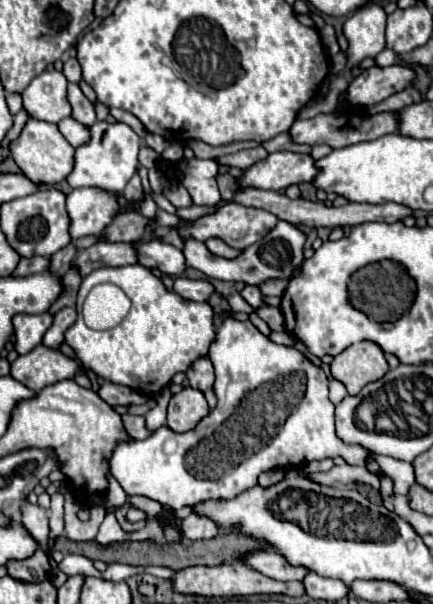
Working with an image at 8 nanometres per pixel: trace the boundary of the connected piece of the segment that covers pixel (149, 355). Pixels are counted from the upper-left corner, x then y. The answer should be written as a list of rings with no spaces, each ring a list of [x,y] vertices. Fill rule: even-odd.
[[[139,264],[99,268],[85,276],[77,292],[77,312],[77,322],[65,332],[65,342],[73,348],[77,360],[99,378],[129,386],[145,396],[157,396],[177,372],[185,372],[195,358],[205,356],[215,334],[213,310],[207,302],[189,302],[173,294],[173,290],[165,290],[153,272]],[[103,282],[119,286],[131,300],[131,310],[119,326],[99,332],[85,326],[81,304],[89,290]]]

